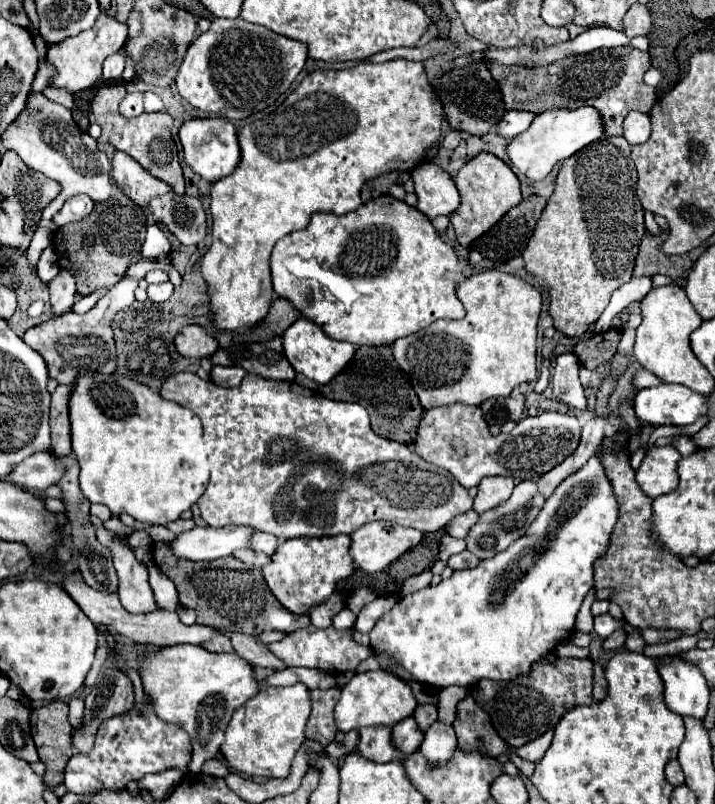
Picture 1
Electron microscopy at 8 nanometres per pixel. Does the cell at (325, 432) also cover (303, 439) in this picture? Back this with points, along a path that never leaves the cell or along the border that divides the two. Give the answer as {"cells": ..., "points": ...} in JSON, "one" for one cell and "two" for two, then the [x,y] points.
{"cells":"one","points":[[317,435]]}

